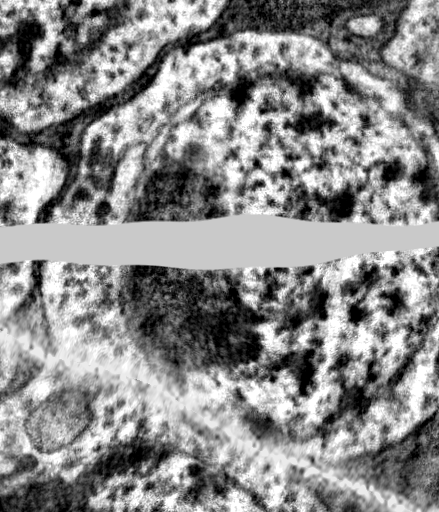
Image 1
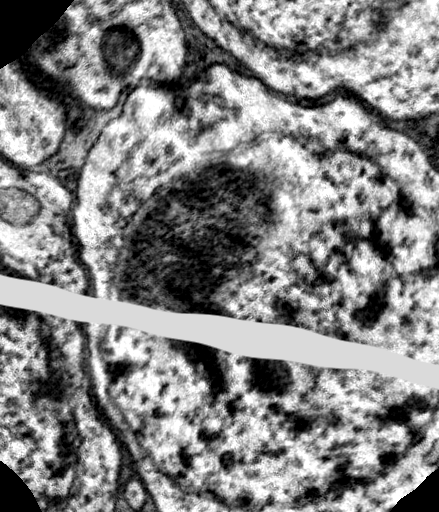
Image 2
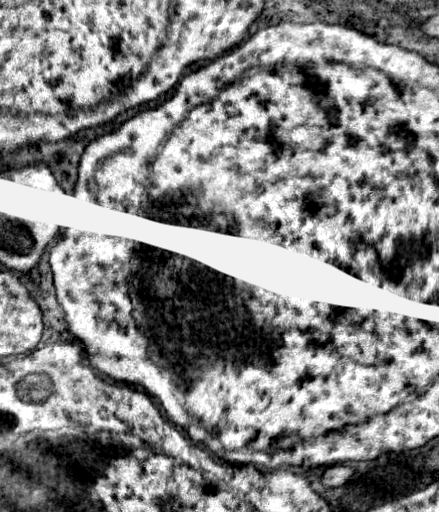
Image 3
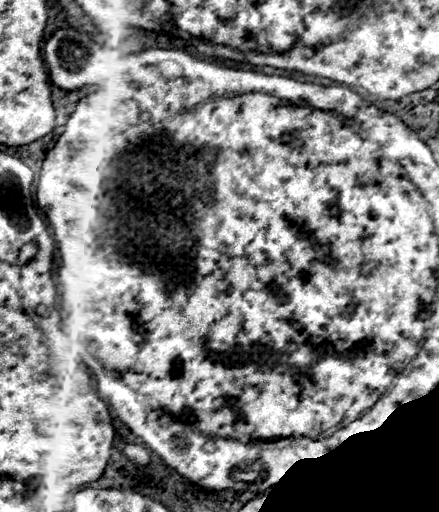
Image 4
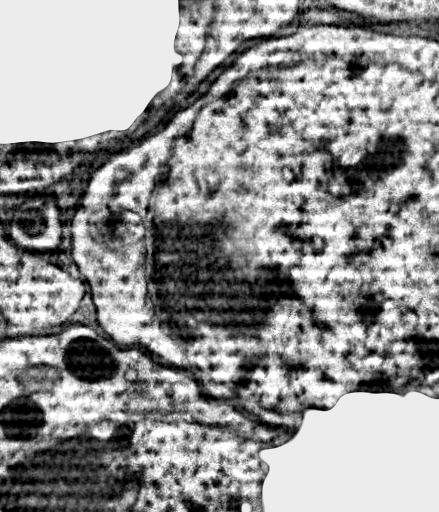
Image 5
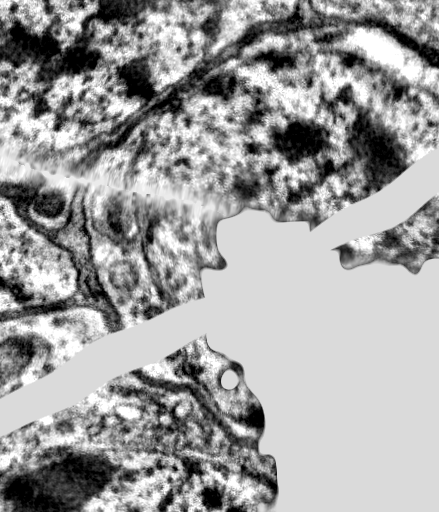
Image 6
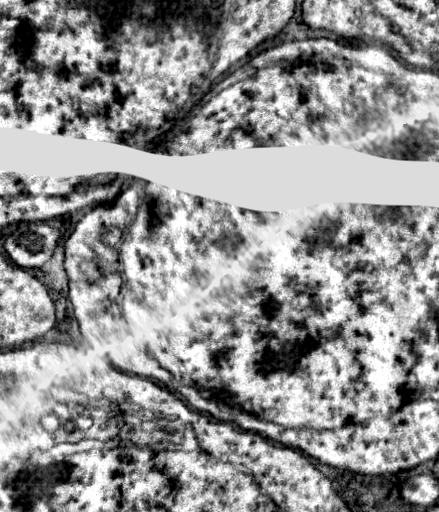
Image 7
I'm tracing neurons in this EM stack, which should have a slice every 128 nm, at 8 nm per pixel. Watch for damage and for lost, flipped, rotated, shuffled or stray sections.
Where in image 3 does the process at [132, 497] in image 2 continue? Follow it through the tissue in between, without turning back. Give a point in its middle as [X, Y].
[335, 477]

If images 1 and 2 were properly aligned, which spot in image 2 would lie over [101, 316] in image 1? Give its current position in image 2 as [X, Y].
[121, 203]

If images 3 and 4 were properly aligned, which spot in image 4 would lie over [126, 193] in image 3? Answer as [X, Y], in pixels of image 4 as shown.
[159, 105]

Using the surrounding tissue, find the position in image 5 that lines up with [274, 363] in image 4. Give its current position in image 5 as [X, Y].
[408, 283]

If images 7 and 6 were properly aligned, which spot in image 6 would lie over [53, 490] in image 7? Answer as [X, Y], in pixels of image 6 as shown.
[78, 492]

